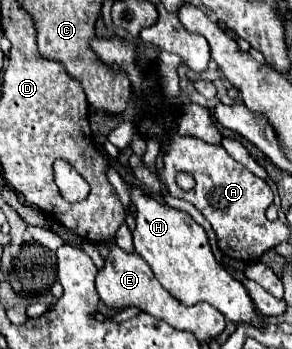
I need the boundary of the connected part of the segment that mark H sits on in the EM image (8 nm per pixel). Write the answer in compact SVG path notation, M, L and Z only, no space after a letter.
M128 185L128 191L136 207L136 229L132 231L134 251L144 257L162 287L184 305L196 305L200 301L206 301L234 323L264 327L256 309L252 307L252 299L248 299L248 291L244 291L244 285L230 277L226 269L214 259L206 231L188 213L158 203L140 187Z

